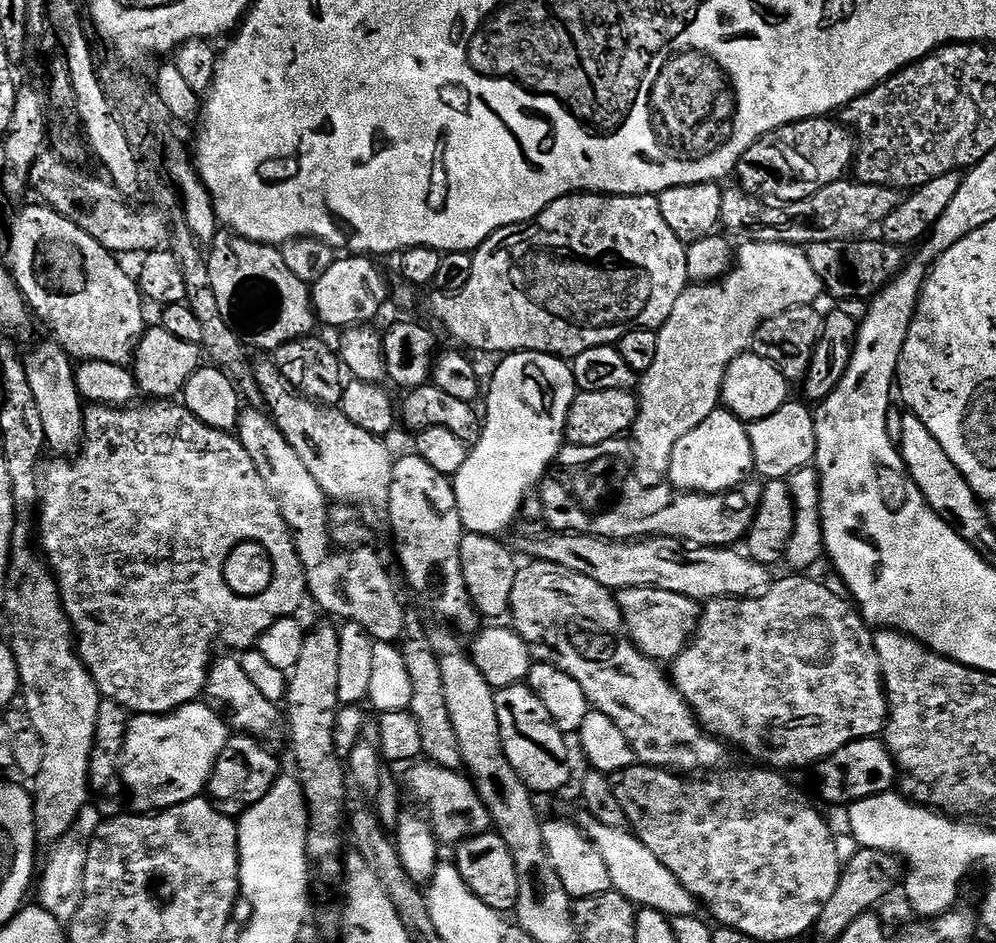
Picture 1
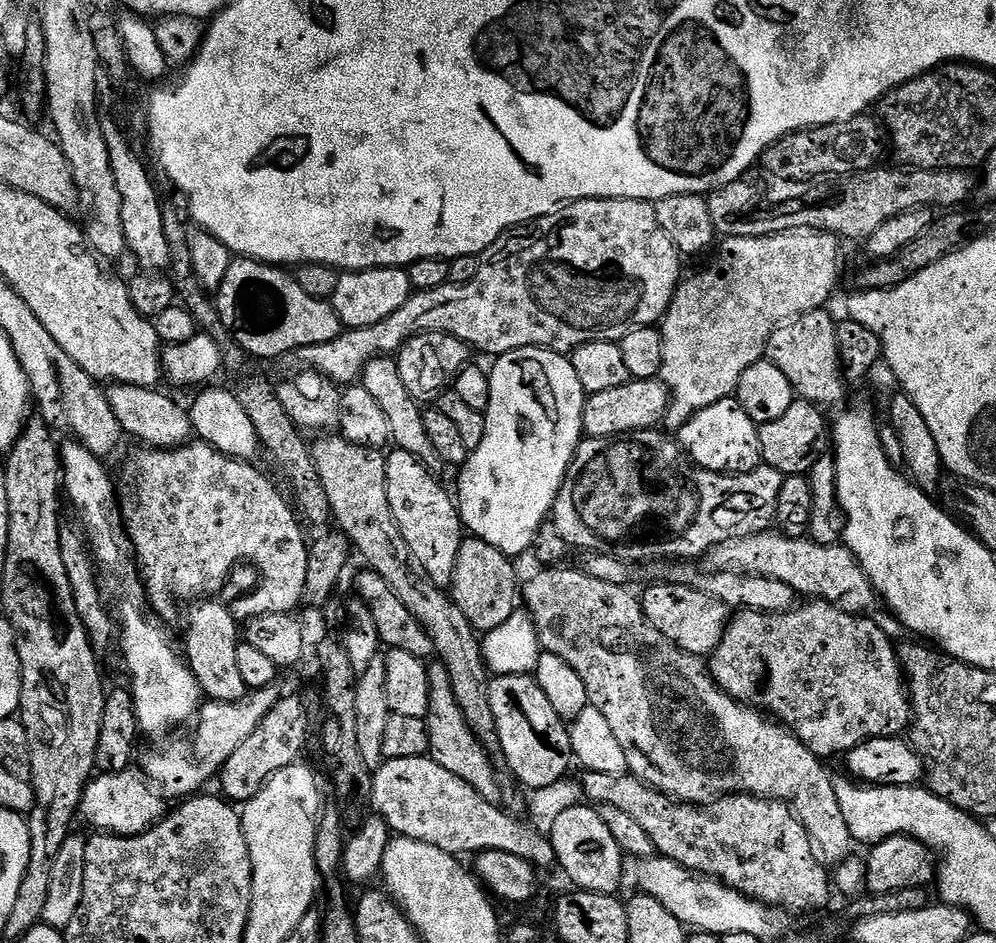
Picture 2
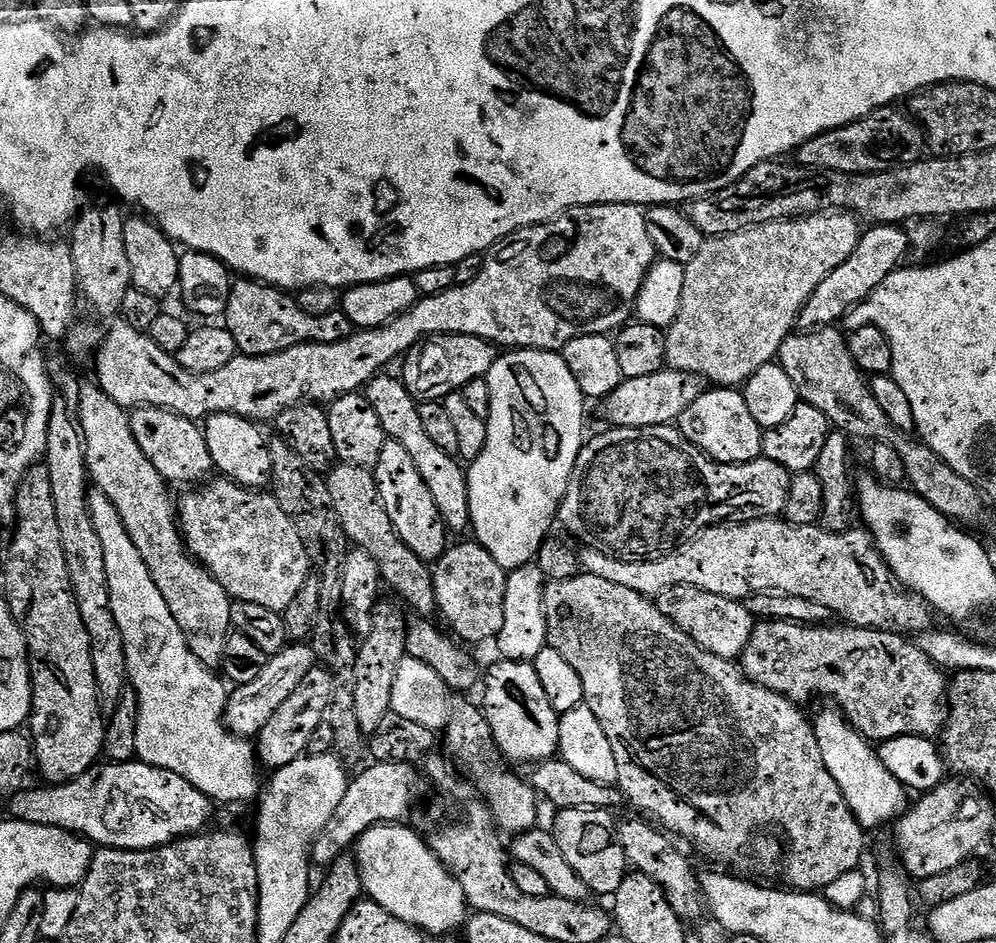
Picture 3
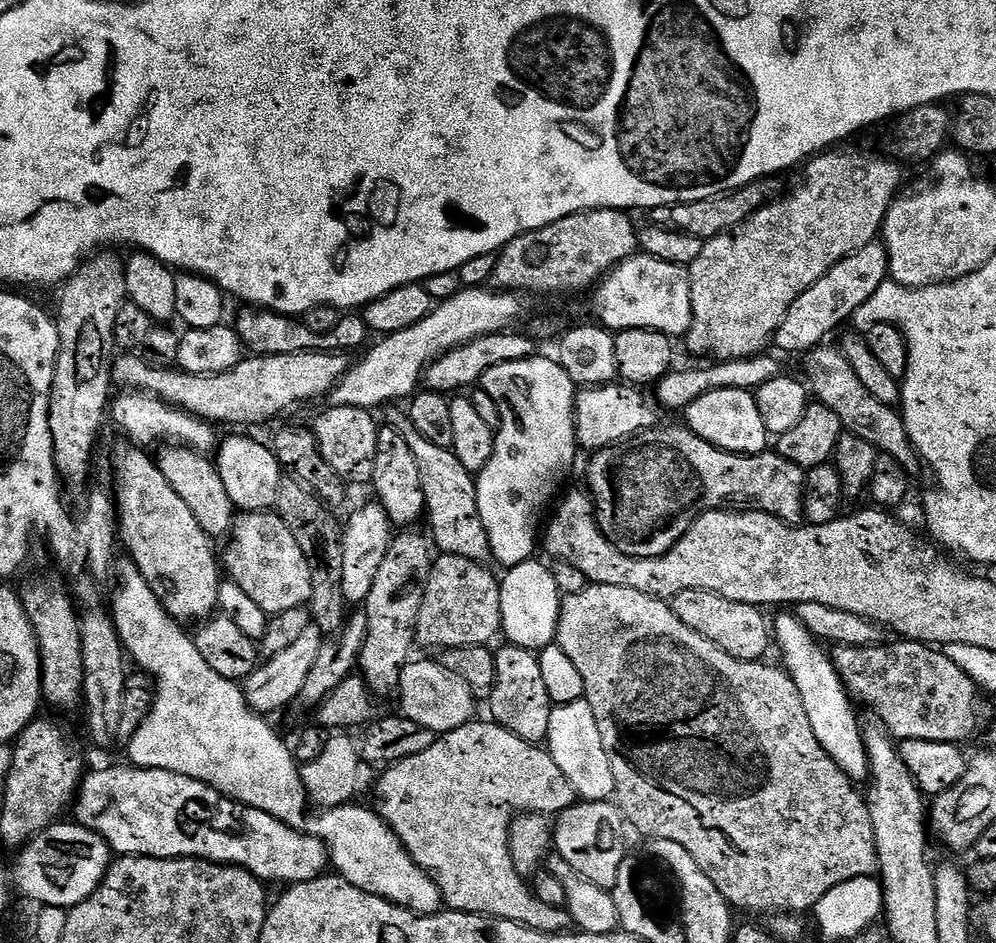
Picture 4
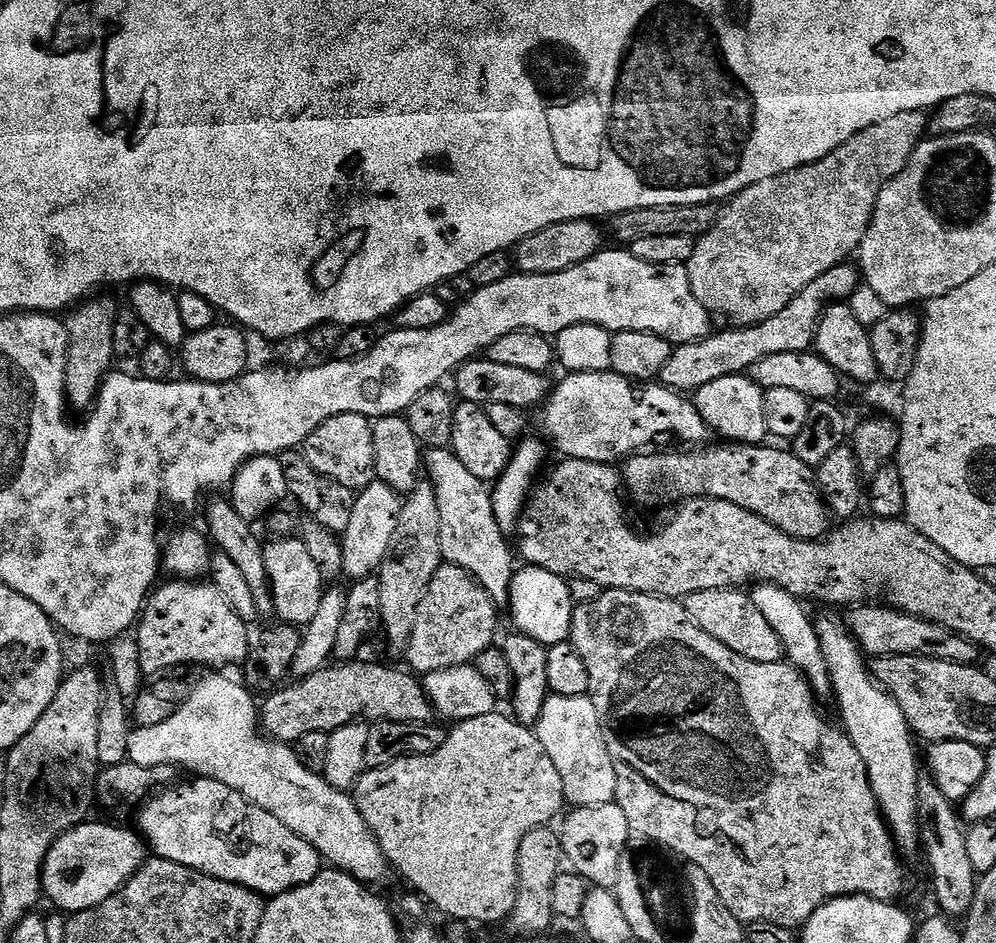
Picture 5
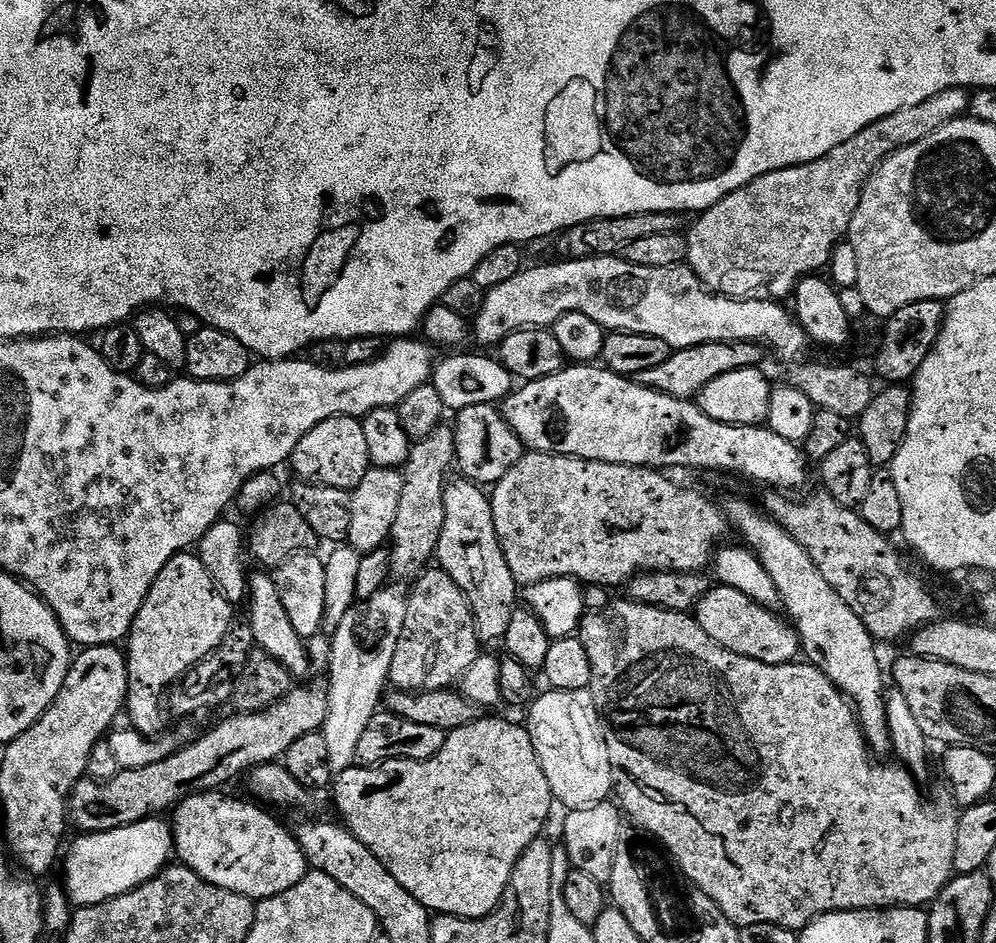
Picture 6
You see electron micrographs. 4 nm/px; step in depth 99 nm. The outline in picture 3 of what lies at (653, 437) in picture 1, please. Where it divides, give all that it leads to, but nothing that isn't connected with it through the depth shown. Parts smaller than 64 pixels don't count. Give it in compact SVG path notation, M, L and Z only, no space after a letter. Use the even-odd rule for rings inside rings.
M833 210L830 212L815 212L812 216L798 216L795 220L775 220L765 224L755 224L752 228L738 230L734 234L705 239L702 250L698 250L697 256L689 264L684 265L682 306L678 310L678 318L666 330L667 367L701 376L712 386L743 385L755 372L762 370L762 366L773 363L779 357L782 342L787 336L791 336L797 327L800 312L806 306L810 294L814 294L814 290L818 290L818 286L822 286L823 280L829 274L834 274L834 270L838 270L838 266L842 266L842 262L846 262L846 258L850 258L850 254L854 254L854 246L858 246L861 235L861 221L853 213Z

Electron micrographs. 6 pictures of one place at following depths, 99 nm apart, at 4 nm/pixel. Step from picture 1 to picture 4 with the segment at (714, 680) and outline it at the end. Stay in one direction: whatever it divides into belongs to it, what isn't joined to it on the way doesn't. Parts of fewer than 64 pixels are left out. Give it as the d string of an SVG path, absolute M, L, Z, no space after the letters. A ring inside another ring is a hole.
M901 639L900 644L885 642L870 648L837 647L831 653L832 662L838 674L844 680L849 693L861 705L872 708L885 732L897 741L929 740L960 744L972 732L976 719L980 716L980 700L976 697L978 687L974 681L944 656L943 651L926 644L917 644L914 640Z

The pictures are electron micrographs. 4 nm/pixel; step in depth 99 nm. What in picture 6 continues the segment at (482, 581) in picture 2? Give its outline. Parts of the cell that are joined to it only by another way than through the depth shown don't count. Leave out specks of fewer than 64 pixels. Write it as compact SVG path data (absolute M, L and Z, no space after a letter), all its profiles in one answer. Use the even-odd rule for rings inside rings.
M439 566L429 567L413 584L416 585L410 588L402 638L388 675L391 687L402 692L452 688L482 654L472 607L458 582Z

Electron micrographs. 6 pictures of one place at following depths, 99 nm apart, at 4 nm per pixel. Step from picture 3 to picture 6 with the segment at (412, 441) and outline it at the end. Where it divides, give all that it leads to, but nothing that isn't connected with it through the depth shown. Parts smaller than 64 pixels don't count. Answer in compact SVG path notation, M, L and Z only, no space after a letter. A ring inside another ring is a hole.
M452 478L446 486L444 501L446 522L442 522L442 538L436 547L435 563L450 574L450 578L458 582L462 594L466 594L481 641L503 641L510 618L518 607L518 585L514 574L510 574L510 566L506 566L506 554L502 554L498 530L494 530L489 493L470 480Z

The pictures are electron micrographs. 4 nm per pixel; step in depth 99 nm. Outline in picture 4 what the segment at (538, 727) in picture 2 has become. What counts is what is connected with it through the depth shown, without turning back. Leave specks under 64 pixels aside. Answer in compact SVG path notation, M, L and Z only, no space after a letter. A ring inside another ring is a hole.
M513 646L505 647L496 652L496 685L490 697L491 719L523 740L547 741L554 705L550 694L546 694L546 685L542 683L537 653Z

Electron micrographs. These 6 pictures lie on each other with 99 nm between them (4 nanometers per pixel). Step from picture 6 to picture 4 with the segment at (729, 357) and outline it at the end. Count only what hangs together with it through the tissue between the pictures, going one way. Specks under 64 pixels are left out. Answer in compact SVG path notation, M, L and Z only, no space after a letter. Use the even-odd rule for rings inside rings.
M873 242L862 246L854 254L842 258L838 266L834 266L810 290L798 294L794 298L794 306L782 318L782 326L776 331L775 347L780 347L784 352L801 352L807 354L814 349L821 347L824 340L835 328L840 328L851 321L852 315L873 296L874 290L882 286L888 275L888 252L884 249L883 243Z

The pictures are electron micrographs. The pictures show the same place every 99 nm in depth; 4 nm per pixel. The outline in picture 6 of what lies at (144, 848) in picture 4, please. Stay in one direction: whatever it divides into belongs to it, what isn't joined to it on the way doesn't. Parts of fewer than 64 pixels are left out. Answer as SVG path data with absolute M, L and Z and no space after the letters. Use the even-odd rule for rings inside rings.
M223 791L197 792L188 796L176 805L171 817L174 852L179 863L185 868L194 870L206 882L214 886L222 886L222 890L234 890L234 894L249 896L251 900L269 900L271 896L290 890L290 886L298 886L302 878L308 875L310 865L304 856L302 846L291 831L287 832L270 813L267 807L259 803L247 804L244 800L235 800L232 796L223 796Z

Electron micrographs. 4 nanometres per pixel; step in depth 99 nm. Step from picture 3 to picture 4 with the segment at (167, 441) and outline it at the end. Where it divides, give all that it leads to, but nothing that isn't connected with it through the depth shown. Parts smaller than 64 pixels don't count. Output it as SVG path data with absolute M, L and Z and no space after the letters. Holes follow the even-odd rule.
M164 446L160 450L158 463L162 474L166 474L166 482L174 486L182 502L186 502L194 518L198 518L198 526L202 526L202 530L206 530L206 534L213 538L227 537L232 531L232 521L236 519L238 512L232 507L230 494L226 494L226 486L215 463L205 453L196 452L192 448Z

